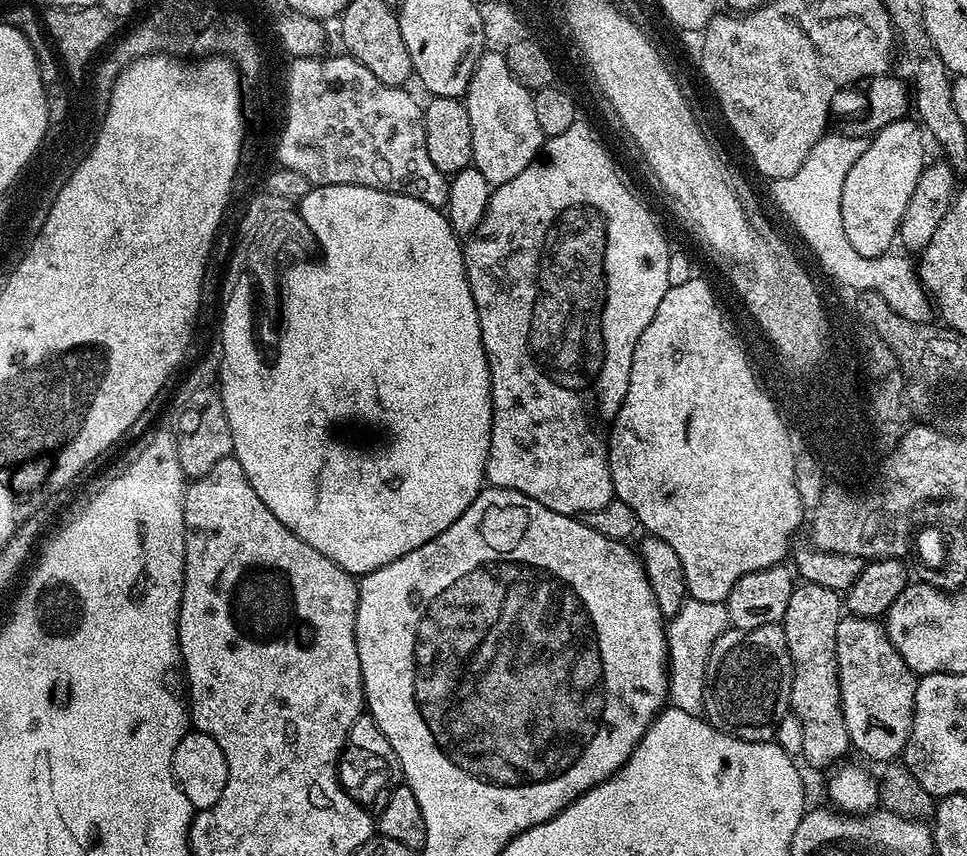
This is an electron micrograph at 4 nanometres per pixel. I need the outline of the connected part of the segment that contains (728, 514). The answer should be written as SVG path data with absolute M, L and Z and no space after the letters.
M693 278L682 282L682 286L669 288L662 302L658 302L658 310L654 310L654 318L650 318L650 326L642 330L642 338L638 338L634 346L626 398L618 414L612 419L607 439L608 465L615 499L626 502L626 506L634 510L637 525L647 535L662 538L662 542L666 542L678 553L678 559L682 561L689 597L702 602L727 601L730 590L734 582L738 582L738 578L754 570L777 567L783 561L780 559L784 555L785 559L793 547L792 535L799 530L800 523L803 520L805 523L806 520L806 509L802 498L799 497L798 486L795 485L796 452L788 437L789 425L777 419L780 410L778 404L764 393L763 386L756 381L756 376L748 365L748 356L744 353L743 346L736 341L735 334L728 329L727 322L729 323L718 303L717 293L707 279Z

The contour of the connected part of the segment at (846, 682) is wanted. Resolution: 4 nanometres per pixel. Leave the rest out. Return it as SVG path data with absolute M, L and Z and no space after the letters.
M845 615L838 622L838 686L842 698L842 714L846 718L848 742L864 756L872 760L892 762L903 753L912 729L914 714L914 694L916 693L916 673L906 666L902 654L890 642L888 629L879 619L866 616Z

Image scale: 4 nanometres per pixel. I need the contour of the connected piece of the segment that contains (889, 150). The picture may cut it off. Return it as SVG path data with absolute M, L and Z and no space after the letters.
M915 119L895 120L869 139L862 158L850 166L850 174L846 174L846 182L842 186L842 226L846 230L846 238L850 238L850 246L854 246L858 254L866 258L882 256L891 249L888 247L892 243L897 243L902 214L906 214L910 194L914 194L914 186L918 186L918 178L926 163L923 135L925 133Z

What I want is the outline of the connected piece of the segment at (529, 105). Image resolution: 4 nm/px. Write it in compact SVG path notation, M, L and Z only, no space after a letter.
M485 50L468 83L466 103L470 130L474 130L472 164L486 178L489 186L505 184L522 174L526 166L539 157L546 137L534 115L533 93L512 77L507 55L503 51Z

